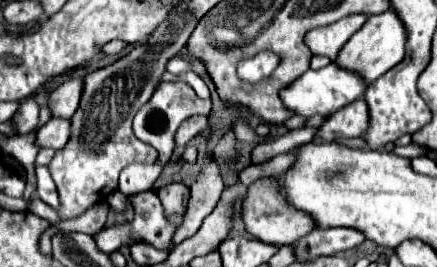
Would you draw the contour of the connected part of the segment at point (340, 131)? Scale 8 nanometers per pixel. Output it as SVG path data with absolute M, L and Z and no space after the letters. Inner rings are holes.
M358 100L350 104L350 108L342 108L342 112L336 112L334 116L330 116L322 124L316 136L328 142L336 138L354 138L354 136L364 136L368 126L370 126L368 104L364 100Z

